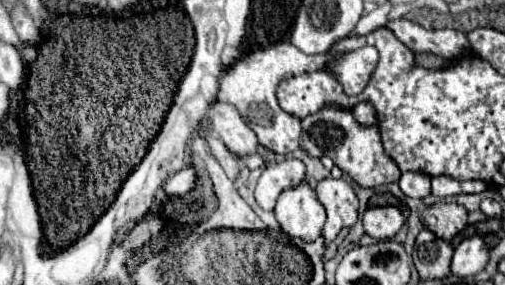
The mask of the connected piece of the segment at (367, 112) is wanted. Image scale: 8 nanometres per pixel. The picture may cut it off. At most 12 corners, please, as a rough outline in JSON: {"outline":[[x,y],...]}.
{"outline":[[371,103],[353,107],[357,123],[369,127],[377,123]]}

